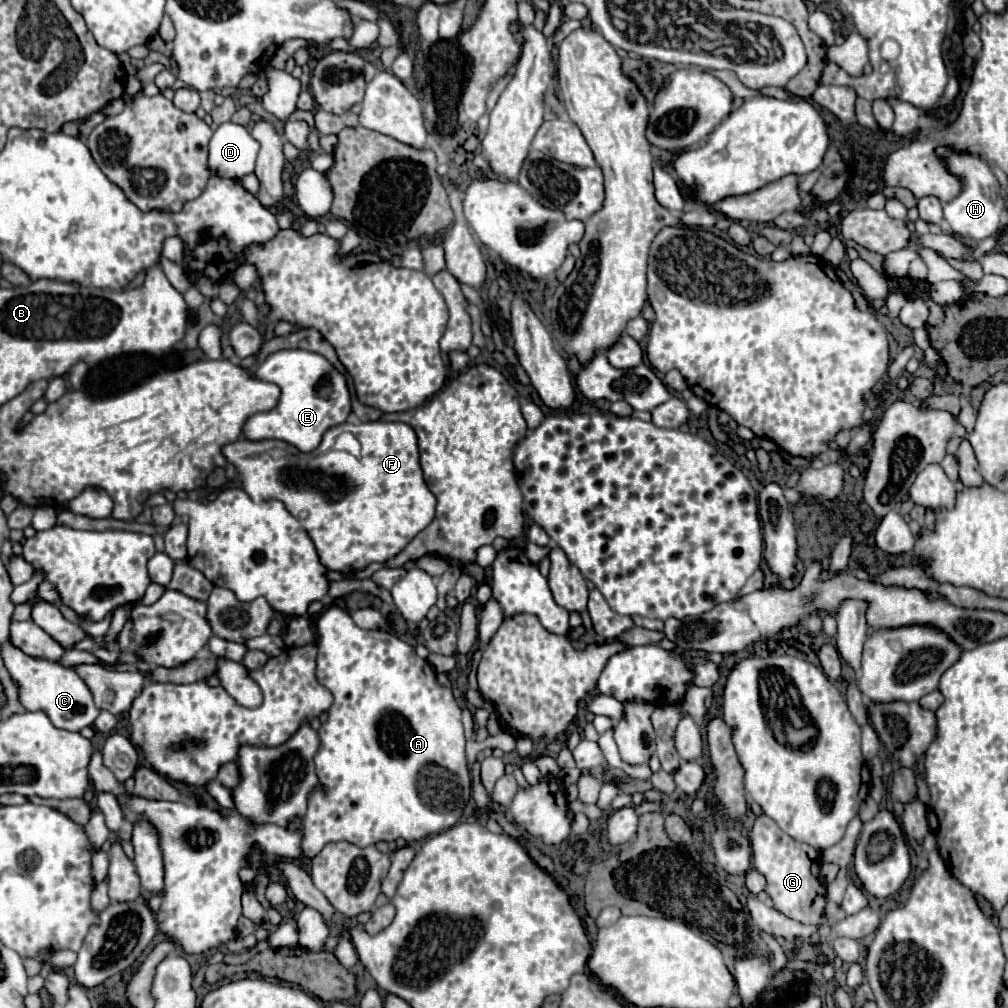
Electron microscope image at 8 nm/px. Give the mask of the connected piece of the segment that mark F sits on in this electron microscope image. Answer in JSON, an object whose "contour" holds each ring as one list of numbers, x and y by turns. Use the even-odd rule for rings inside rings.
{"contour":[[370,421,370,423,342,423,326,431,322,445,314,449,312,453,302,453,296,451,296,447,284,443,284,441,248,441,244,437,228,443,222,447,222,455,228,463,232,463,240,475,242,475,242,485,244,491,250,495,252,501,270,501,278,499,286,505,286,509,300,521,304,531,308,531,310,539,316,545,320,563,328,571,358,571,364,569,366,565,374,561,388,561,396,557,424,527,430,525,434,519,434,509,436,509,436,497,430,493,424,477,422,477,422,467,420,467,420,457,418,457,418,439,414,429,408,423,384,423,384,421],[340,433,352,433,360,441,360,459,352,457,348,453,332,451,332,441],[322,463,356,463,354,469,350,469,344,477,336,477,340,481,340,487,334,487,334,479,328,477,324,479,322,473]]}

